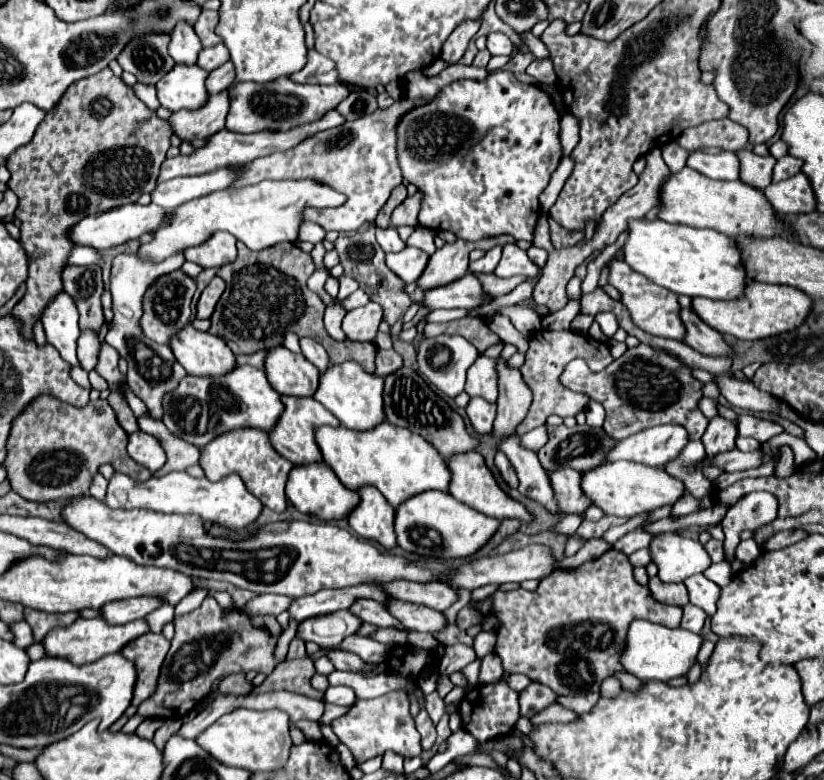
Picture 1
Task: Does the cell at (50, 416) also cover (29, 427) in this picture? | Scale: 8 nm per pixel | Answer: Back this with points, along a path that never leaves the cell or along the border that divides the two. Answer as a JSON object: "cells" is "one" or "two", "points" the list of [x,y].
{"cells":"one","points":[[42,426]]}

